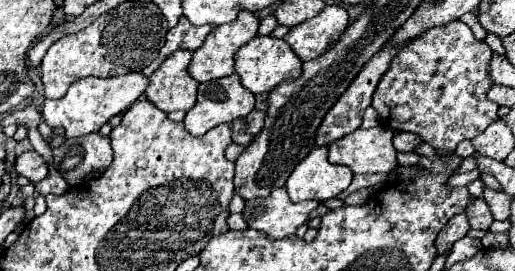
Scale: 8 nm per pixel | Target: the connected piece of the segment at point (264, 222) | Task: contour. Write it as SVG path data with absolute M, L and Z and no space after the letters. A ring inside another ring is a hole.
M274 188L268 198L246 200L242 218L248 228L264 232L270 240L280 240L292 236L298 226L302 226L308 214L314 210L314 200L294 204L286 188Z

